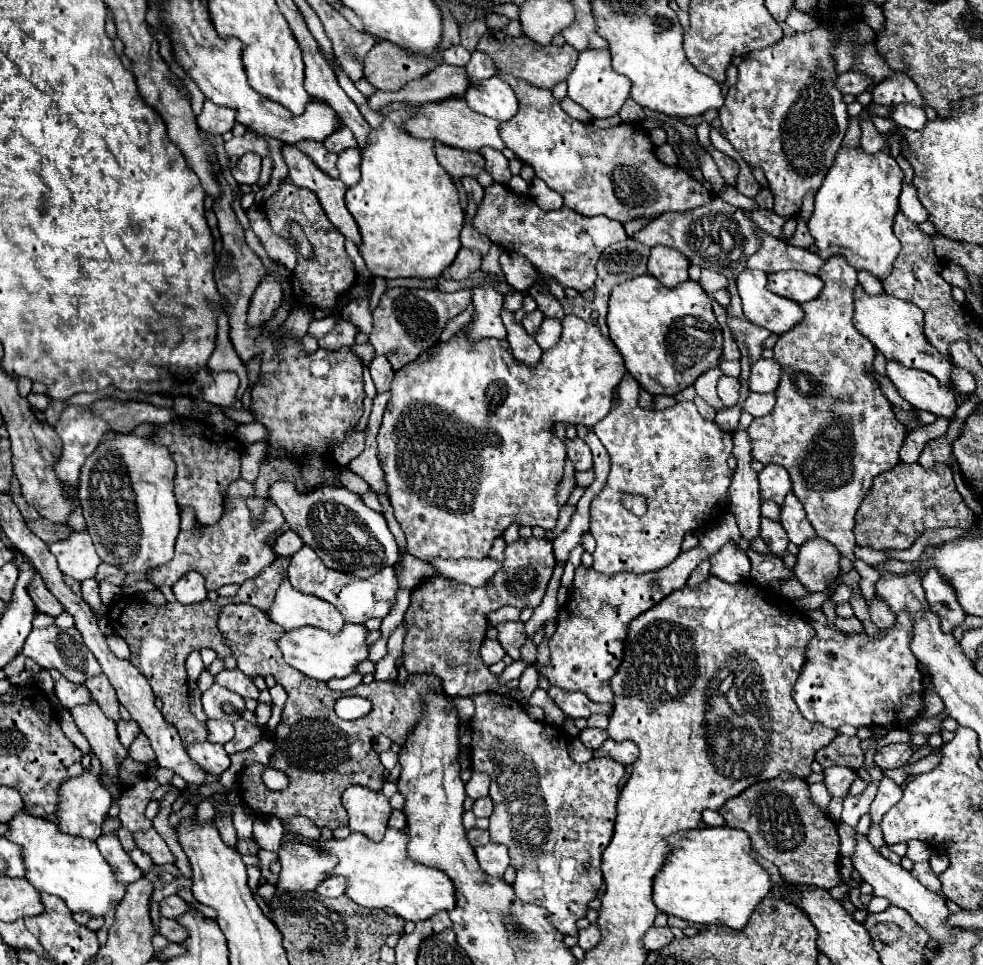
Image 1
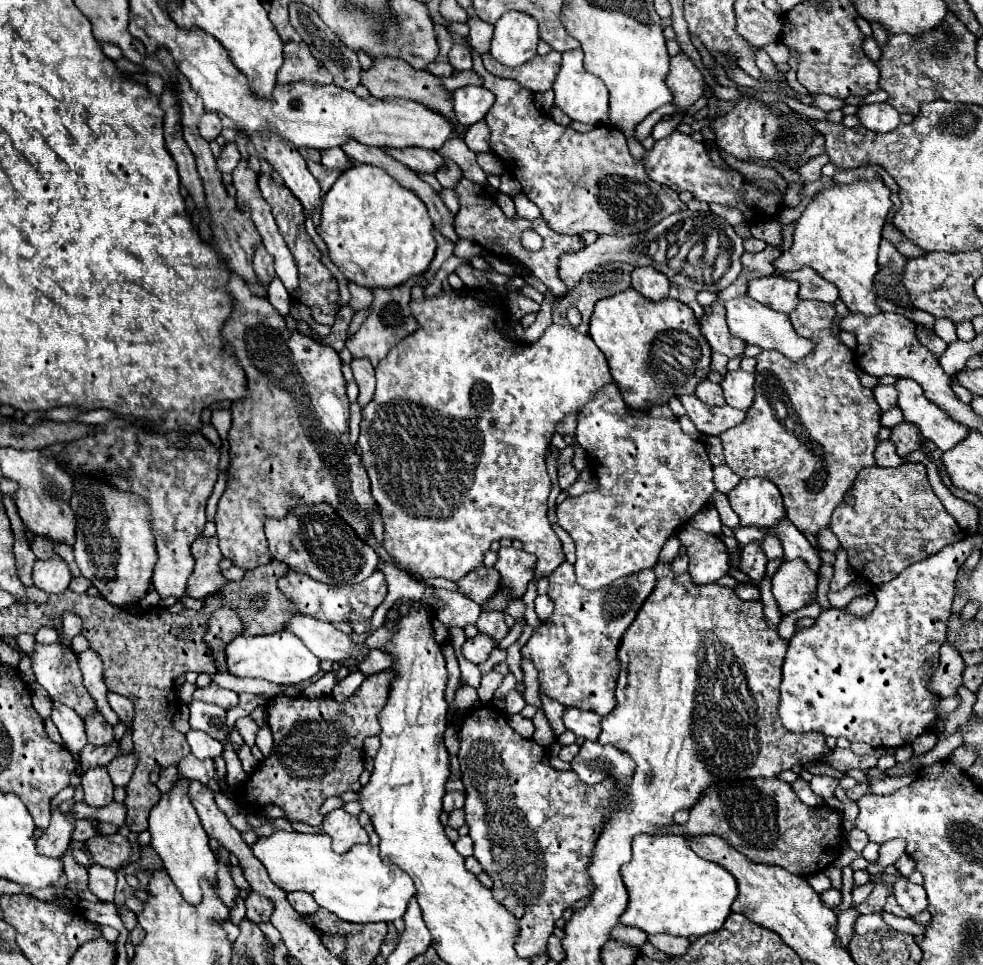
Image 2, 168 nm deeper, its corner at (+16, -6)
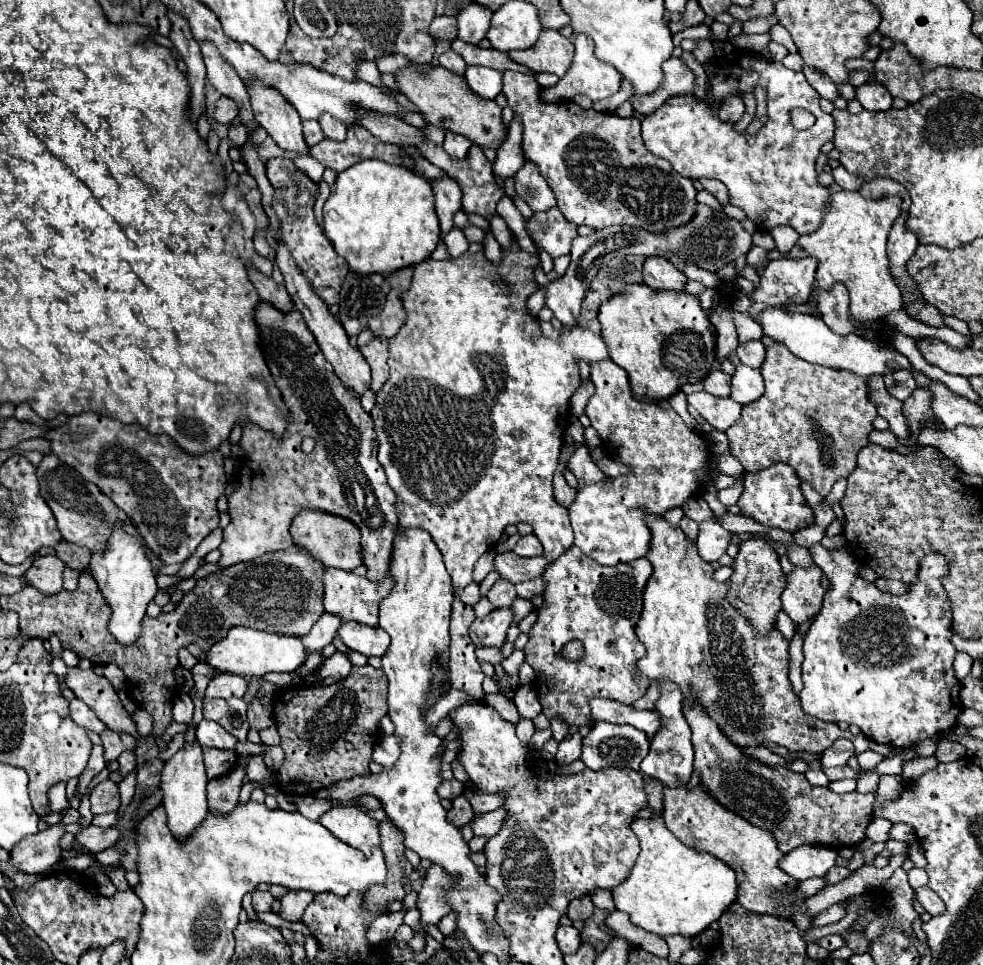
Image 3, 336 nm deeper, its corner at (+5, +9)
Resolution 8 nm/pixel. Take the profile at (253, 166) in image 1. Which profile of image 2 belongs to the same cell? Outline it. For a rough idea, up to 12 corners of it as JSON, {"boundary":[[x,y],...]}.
{"boundary":[[226,144],[216,168],[232,174],[240,156],[236,144]]}

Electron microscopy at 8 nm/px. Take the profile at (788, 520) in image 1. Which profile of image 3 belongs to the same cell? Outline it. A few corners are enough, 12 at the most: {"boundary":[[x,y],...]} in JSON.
{"boundary":[[811,549],[829,579],[801,707],[889,747],[937,741],[963,703],[947,561],[905,595]]}

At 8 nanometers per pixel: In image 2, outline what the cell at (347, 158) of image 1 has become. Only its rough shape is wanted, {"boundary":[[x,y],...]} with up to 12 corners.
{"boundary":[[342,148],[322,150],[322,166],[348,170],[350,160]]}

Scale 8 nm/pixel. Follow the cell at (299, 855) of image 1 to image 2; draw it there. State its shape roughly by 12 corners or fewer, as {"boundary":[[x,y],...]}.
{"boundary":[[252,892],[246,898],[248,920],[268,922],[274,902]]}

